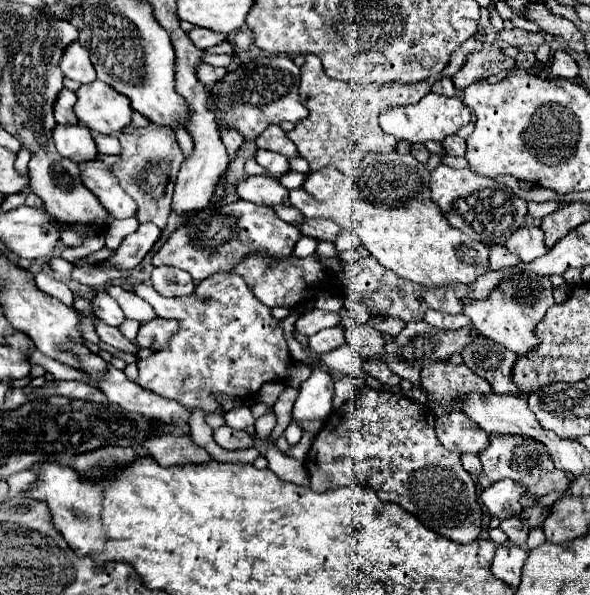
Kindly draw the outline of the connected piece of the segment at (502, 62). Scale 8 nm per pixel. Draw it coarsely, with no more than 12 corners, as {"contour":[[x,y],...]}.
{"contour":[[485,43],[453,75],[457,91],[509,71],[515,59]]}

